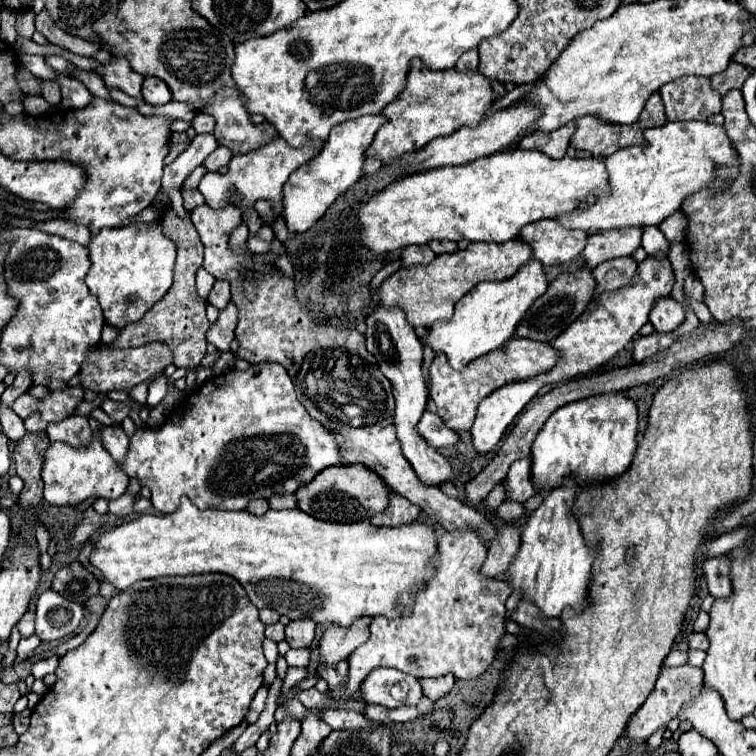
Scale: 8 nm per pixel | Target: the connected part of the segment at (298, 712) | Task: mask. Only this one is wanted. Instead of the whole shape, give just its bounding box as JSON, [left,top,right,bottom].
[276,697,308,723]

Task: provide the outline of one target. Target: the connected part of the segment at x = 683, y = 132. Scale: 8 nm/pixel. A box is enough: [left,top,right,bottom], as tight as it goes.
[556,121,740,235]

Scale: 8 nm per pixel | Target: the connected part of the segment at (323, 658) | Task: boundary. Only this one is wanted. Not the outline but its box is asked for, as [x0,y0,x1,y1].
[320,617,372,665]

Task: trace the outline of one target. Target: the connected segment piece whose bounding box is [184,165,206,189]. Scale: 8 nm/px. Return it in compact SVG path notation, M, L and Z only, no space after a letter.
M204 165L196 167L196 169L188 175L188 179L184 181L184 189L196 189L198 183L200 183L200 179L204 177L204 173L206 173L206 167L204 167Z

